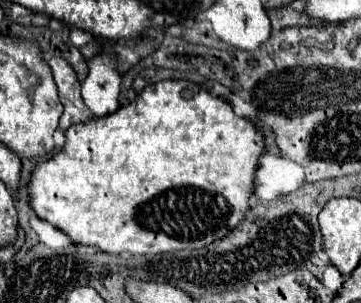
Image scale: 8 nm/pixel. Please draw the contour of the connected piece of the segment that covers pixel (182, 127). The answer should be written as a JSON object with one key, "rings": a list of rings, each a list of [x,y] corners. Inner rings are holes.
{"rings":[[[160,81],[154,85],[146,85],[144,91],[138,93],[138,97],[132,103],[120,107],[110,115],[94,117],[86,123],[70,125],[68,131],[64,131],[64,137],[66,143],[62,145],[62,149],[50,159],[36,163],[36,167],[32,169],[28,179],[28,203],[40,219],[48,221],[52,227],[66,233],[74,243],[92,245],[104,253],[114,253],[114,255],[118,253],[146,255],[146,253],[166,253],[166,251],[180,251],[180,249],[200,249],[210,245],[214,239],[222,239],[230,229],[242,223],[244,213],[250,209],[252,179],[254,179],[256,163],[264,153],[264,139],[256,131],[252,121],[248,121],[246,117],[238,117],[226,101],[222,101],[220,97],[212,95],[210,91],[190,81]]]}

